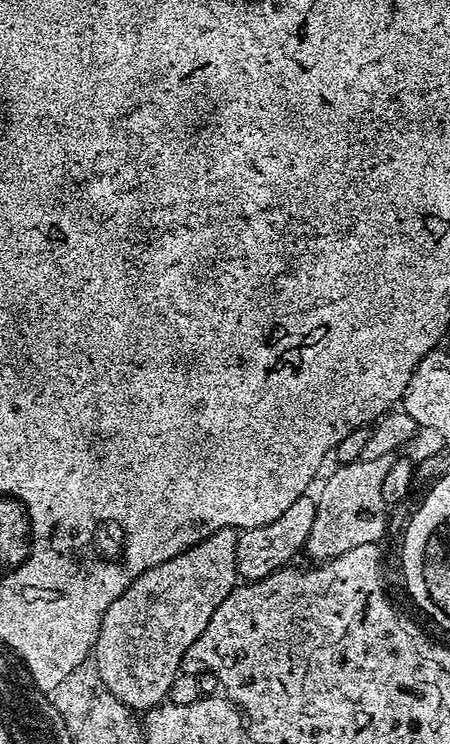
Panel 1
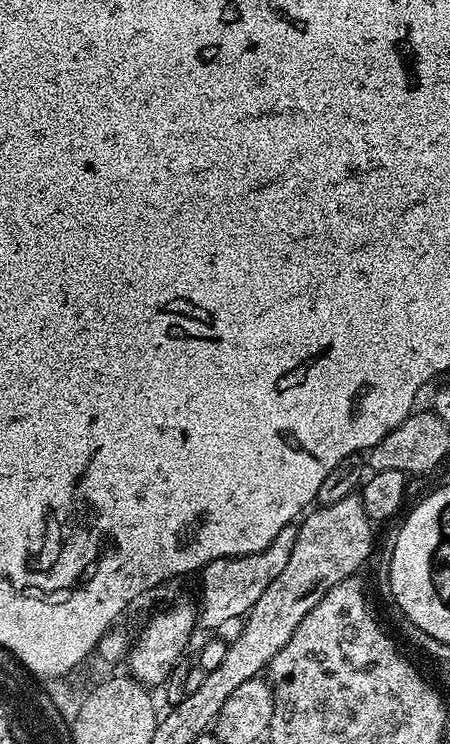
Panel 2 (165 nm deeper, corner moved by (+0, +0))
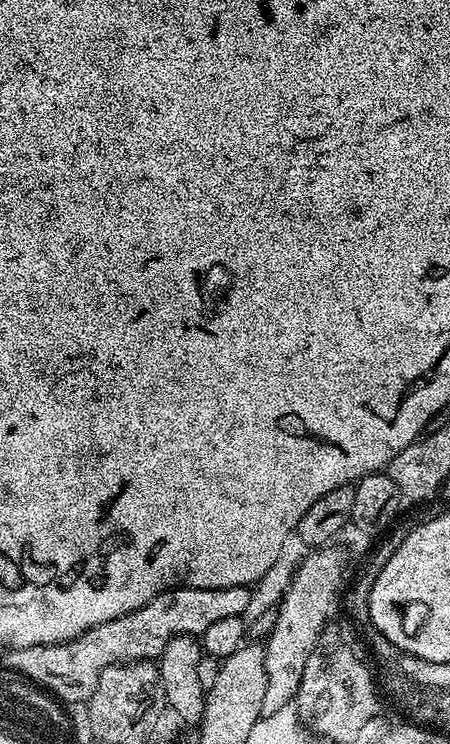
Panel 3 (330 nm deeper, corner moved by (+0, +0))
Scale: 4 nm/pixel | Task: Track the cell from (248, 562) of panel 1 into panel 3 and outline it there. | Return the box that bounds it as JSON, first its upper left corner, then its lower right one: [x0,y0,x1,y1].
[3,588,252,705]

